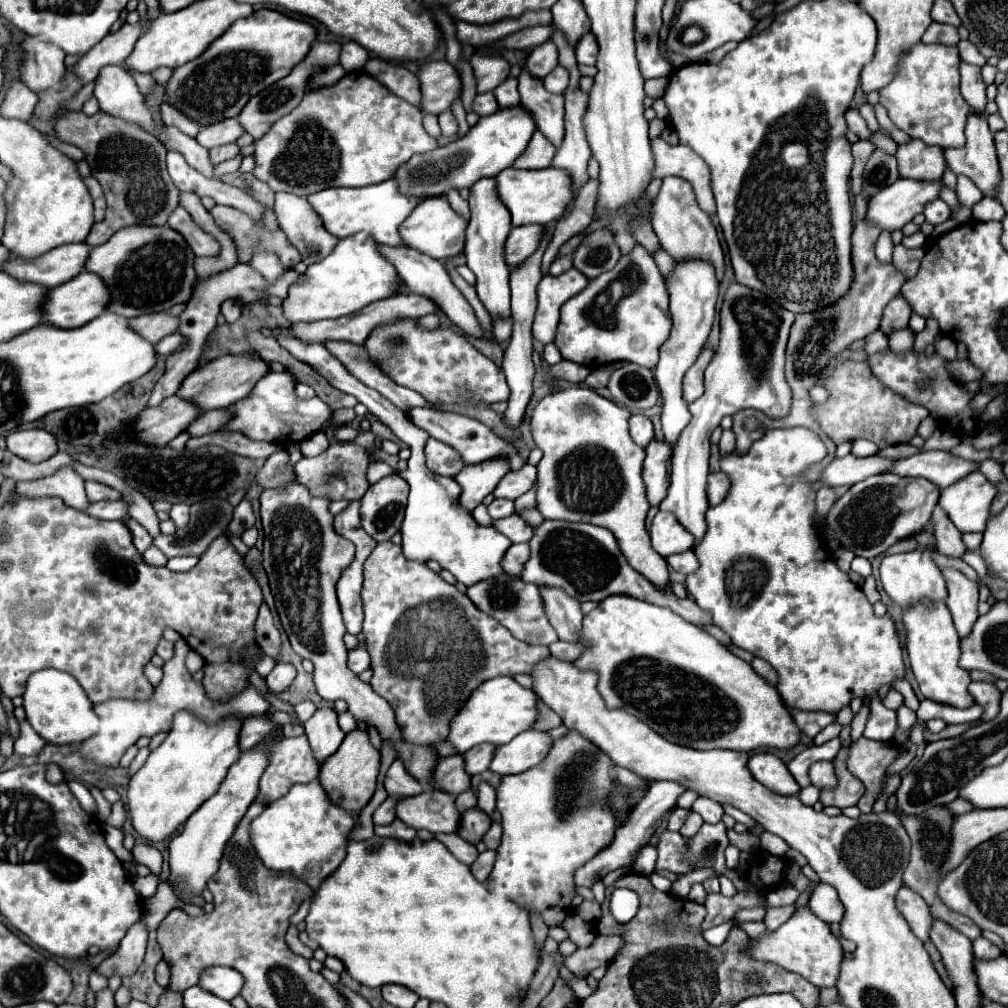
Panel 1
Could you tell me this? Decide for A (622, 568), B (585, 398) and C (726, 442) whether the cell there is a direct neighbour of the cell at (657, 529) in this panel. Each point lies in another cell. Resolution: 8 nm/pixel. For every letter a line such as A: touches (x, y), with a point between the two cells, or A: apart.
A: apart
B: touches (654, 548)
C: apart

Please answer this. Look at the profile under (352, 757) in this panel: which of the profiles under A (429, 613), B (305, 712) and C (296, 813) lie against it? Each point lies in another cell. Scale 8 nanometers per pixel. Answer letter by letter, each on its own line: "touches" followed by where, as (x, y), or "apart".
A: apart
B: apart
C: touches (331, 800)

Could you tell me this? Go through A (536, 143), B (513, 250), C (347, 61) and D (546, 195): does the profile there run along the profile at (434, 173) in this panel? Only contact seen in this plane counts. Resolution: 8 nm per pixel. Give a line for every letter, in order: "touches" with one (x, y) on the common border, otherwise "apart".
A: touches (524, 149)
B: apart
C: apart
D: touches (503, 170)

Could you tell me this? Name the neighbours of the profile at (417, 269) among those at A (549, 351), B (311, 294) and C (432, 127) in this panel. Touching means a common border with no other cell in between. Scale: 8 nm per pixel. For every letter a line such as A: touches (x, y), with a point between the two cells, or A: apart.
A: apart
B: touches (388, 262)
C: apart

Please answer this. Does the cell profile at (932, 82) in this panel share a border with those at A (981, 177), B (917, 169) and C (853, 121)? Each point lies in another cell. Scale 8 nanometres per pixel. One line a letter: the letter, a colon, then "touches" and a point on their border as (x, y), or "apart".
A: touches (964, 134)
B: touches (927, 144)
C: apart

